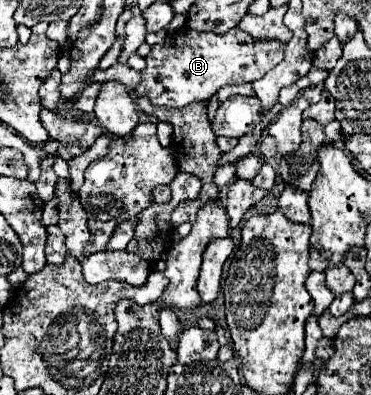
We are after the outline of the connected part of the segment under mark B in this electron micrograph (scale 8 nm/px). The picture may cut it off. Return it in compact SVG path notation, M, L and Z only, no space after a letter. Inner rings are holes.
M182 27L174 33L168 33L162 45L152 47L152 51L146 57L146 69L142 71L142 85L138 85L134 93L146 95L154 105L166 107L186 107L192 101L208 101L224 85L240 85L262 79L270 69L274 69L282 61L284 49L286 45L282 41L258 41L248 33L242 33L238 27L230 29L226 35L192 31L188 27Z

